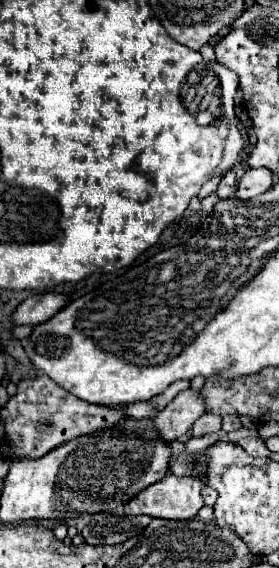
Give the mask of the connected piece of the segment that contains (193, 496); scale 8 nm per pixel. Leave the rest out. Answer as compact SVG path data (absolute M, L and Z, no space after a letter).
M168 474L166 480L152 484L142 490L130 504L126 504L128 514L146 514L152 518L168 520L190 520L204 506L202 500L202 480L192 476Z

